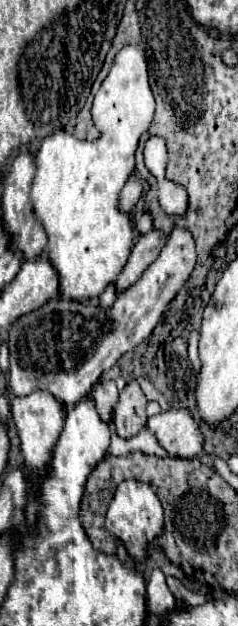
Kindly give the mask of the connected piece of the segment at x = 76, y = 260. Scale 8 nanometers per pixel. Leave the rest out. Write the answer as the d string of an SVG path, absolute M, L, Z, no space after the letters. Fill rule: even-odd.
M124 46L116 54L92 106L92 120L102 136L96 142L88 142L56 130L34 152L36 174L30 202L48 234L44 252L58 270L60 292L70 300L100 296L106 284L118 278L130 256L134 226L130 216L118 208L118 196L134 170L134 150L140 136L150 128L152 116L154 94L148 82L145 54L136 46ZM86 144L92 144L88 152Z

